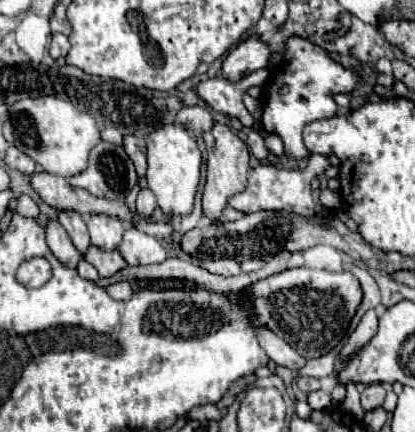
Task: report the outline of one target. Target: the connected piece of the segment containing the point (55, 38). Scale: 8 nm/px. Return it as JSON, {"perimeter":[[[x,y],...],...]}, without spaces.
{"perimeter":[[[54,33],[54,35],[52,35],[52,45],[50,45],[50,55],[52,55],[54,59],[58,59],[58,57],[66,57],[68,51],[70,51],[70,41],[68,41],[68,37],[64,37],[64,35],[60,35],[60,33]]]}

